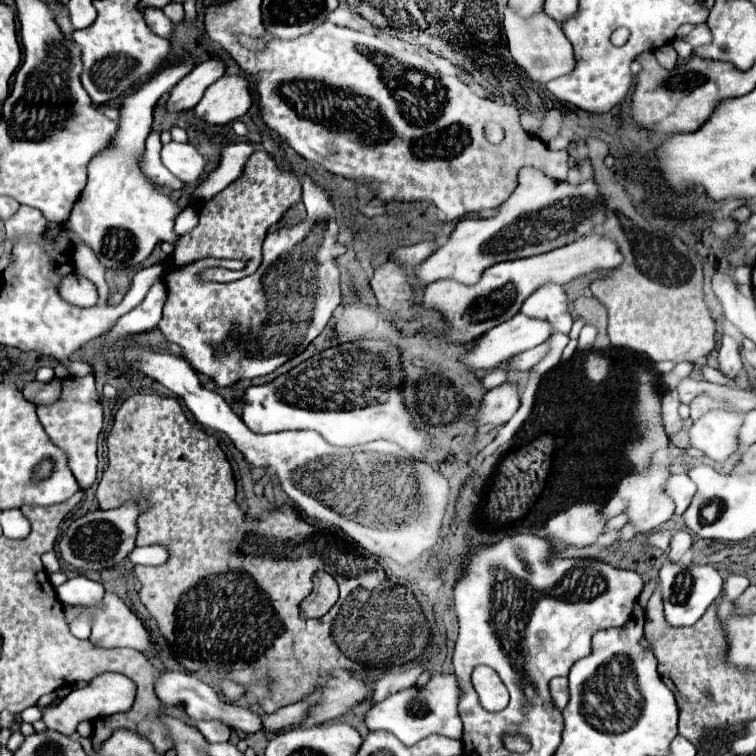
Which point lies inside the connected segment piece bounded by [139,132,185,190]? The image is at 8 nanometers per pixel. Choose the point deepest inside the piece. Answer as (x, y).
(150, 163)

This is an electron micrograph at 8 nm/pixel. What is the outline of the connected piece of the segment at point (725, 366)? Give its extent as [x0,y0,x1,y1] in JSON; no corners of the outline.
[717,336,741,380]

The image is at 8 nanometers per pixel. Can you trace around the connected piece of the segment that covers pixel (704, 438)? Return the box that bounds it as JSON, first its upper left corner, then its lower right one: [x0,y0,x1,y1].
[689,412,743,462]

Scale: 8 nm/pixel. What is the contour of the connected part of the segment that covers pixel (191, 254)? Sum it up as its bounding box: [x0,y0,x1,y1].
[173,152,299,278]

